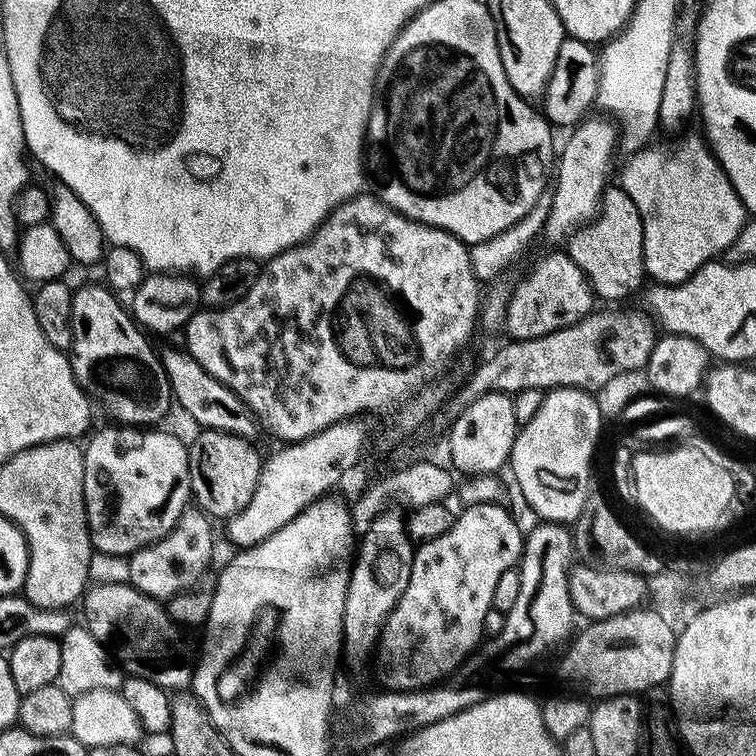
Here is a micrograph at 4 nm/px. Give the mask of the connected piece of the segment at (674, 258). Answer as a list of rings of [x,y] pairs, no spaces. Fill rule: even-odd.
[[[700,134],[688,135],[681,135],[677,139],[681,140],[673,146],[672,152],[645,146],[640,151],[631,153],[618,180],[618,186],[626,190],[626,194],[630,194],[634,201],[634,206],[638,206],[644,239],[644,270],[658,284],[680,284],[690,279],[704,264],[723,257],[746,225],[744,203],[722,166],[716,161],[716,155],[708,147],[707,139]]]

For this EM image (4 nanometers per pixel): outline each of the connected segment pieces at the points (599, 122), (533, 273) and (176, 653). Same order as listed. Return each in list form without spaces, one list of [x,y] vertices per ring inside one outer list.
[[[596,114],[591,118],[581,120],[571,129],[570,135],[572,137],[565,142],[564,149],[561,152],[559,149],[558,159],[554,164],[554,187],[551,189],[553,206],[550,207],[550,214],[546,218],[542,233],[543,239],[548,239],[552,246],[563,245],[581,224],[588,223],[596,215],[600,207],[600,199],[604,196],[604,190],[610,184],[608,175],[612,172],[612,159],[615,158],[616,152],[618,153],[618,128],[607,115]]]
[[[552,250],[549,256],[544,256],[520,281],[516,289],[511,289],[508,298],[508,308],[504,312],[503,331],[508,331],[508,336],[513,340],[524,340],[540,338],[542,335],[550,334],[552,331],[562,330],[563,327],[572,326],[580,319],[586,318],[589,312],[593,311],[594,293],[586,274],[578,267],[578,262],[570,258],[567,251]]]
[[[93,583],[82,597],[83,604],[90,634],[104,644],[127,675],[146,678],[169,690],[184,690],[191,685],[194,668],[191,663],[184,664],[185,633],[169,618],[161,601],[142,594],[129,583]]]

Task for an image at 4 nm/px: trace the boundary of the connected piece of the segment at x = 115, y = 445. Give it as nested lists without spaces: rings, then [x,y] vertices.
[[[97,427],[87,437],[88,444],[83,445],[84,505],[93,549],[129,557],[139,548],[162,539],[189,507],[193,499],[189,445],[172,432],[111,427]]]

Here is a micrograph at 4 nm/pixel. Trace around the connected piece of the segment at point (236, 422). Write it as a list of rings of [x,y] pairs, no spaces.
[[[169,346],[164,350],[165,352],[159,353],[159,357],[164,363],[172,387],[172,399],[178,408],[181,408],[201,429],[224,431],[247,438],[255,437],[255,432],[258,432],[256,415],[244,405],[238,394],[234,394],[234,390],[218,382],[218,378],[206,374],[206,370],[202,370],[202,366],[198,366],[196,359],[186,350]]]

